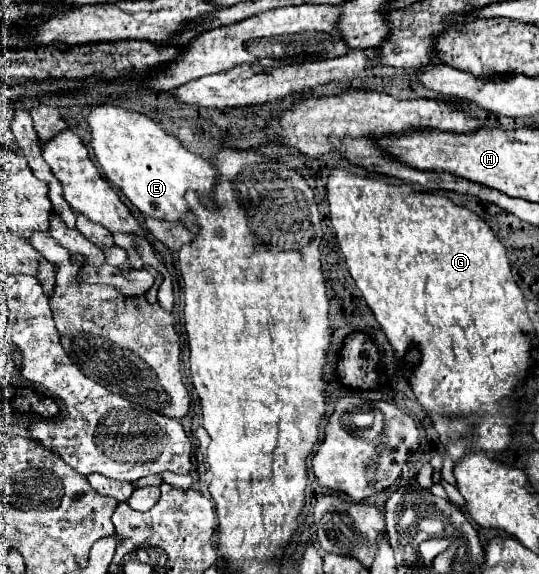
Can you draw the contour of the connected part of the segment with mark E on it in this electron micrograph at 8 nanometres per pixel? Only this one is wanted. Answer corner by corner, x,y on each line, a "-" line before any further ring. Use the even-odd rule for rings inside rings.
101,103
91,107
87,123
91,129
91,147
105,177
117,185
143,215
181,221
181,215
189,211
185,203
187,189
205,197
211,195
217,175
213,165
183,149
177,137
169,137
159,123
147,115
131,113
121,105

